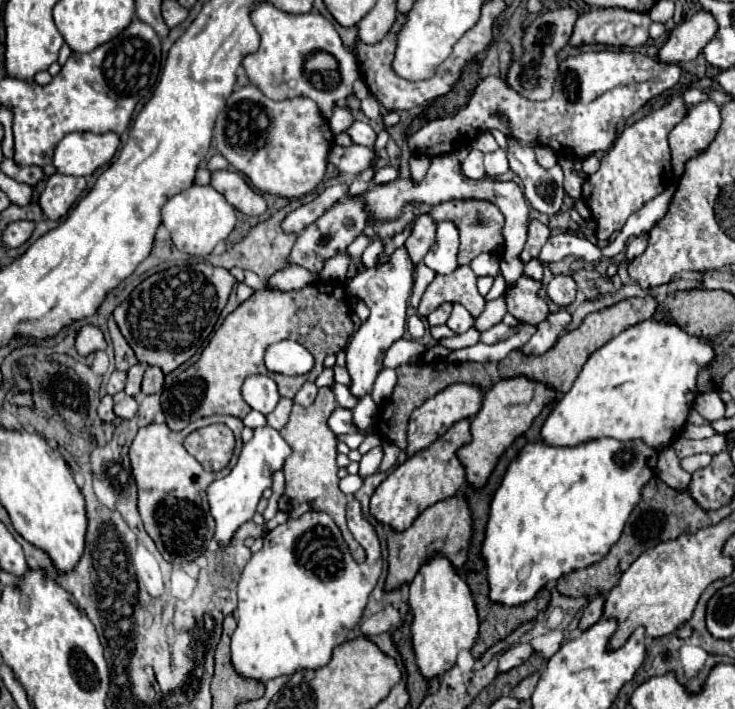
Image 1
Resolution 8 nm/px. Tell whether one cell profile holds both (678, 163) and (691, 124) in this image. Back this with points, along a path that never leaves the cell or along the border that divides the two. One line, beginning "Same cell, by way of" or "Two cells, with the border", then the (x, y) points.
Same cell, by way of (686, 145)

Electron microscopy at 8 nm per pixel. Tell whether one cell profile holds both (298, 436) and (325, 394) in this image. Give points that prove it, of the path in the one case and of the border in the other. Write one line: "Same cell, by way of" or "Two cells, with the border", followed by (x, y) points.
Same cell, by way of (314, 418)

